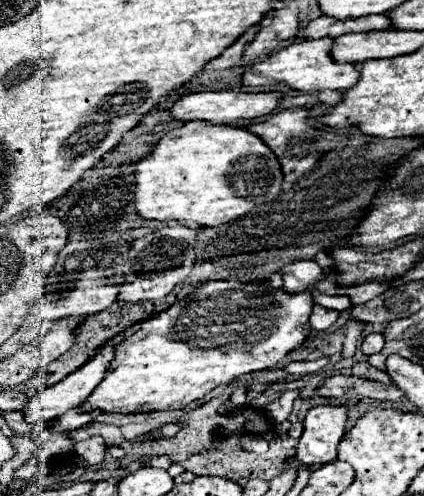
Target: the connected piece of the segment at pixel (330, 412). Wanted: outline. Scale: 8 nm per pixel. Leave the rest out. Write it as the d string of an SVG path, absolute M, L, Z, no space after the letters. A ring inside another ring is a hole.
M320 405L320 407L308 409L304 419L304 433L298 439L298 447L296 447L296 459L302 465L324 465L334 461L336 447L346 429L346 421L348 421L348 411L344 405Z

